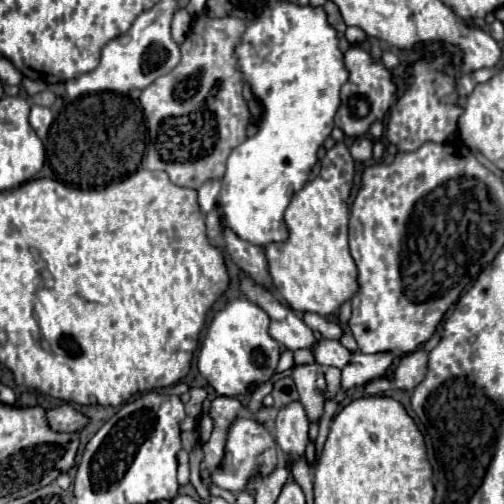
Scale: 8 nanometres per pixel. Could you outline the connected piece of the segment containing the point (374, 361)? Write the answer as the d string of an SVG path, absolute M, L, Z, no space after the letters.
M356 353L350 363L342 369L342 389L354 385L366 385L372 379L378 379L394 361L394 353Z

